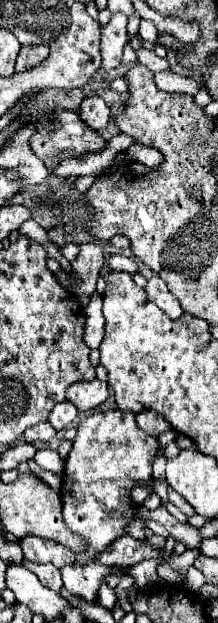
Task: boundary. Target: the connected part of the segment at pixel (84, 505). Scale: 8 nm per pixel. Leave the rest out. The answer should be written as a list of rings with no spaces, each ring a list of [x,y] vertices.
[[[110,409],[102,413],[88,415],[78,425],[78,435],[74,439],[74,447],[64,465],[64,485],[62,485],[62,503],[64,503],[64,523],[66,527],[82,535],[88,541],[88,551],[72,553],[66,547],[52,540],[45,540],[37,536],[27,536],[22,541],[24,557],[32,563],[52,563],[58,569],[64,565],[78,563],[84,565],[94,561],[114,539],[126,535],[126,527],[132,519],[152,519],[162,523],[172,537],[176,537],[186,547],[198,547],[202,537],[200,531],[188,523],[180,523],[174,515],[168,513],[166,507],[150,511],[142,505],[132,503],[130,491],[134,485],[146,485],[152,481],[152,461],[160,443],[156,437],[144,433],[132,413]]]

